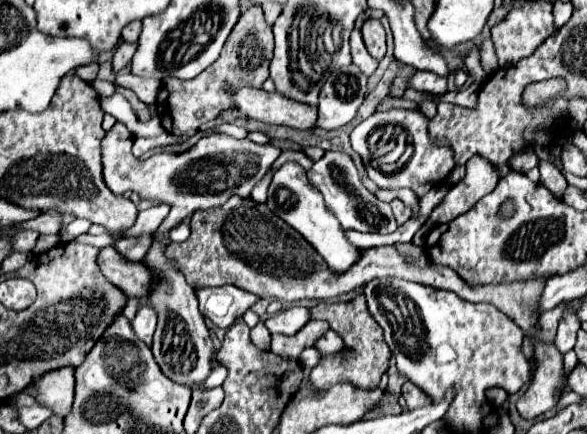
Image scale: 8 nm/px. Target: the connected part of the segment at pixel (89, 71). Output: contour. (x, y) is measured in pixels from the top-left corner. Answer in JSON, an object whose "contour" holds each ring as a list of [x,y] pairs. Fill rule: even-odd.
{"contour":[[[91,63],[91,65],[79,67],[75,73],[77,73],[77,75],[81,75],[81,79],[83,79],[83,81],[91,83],[91,81],[95,81],[95,77],[97,77],[97,71],[99,71],[99,65],[97,65],[97,63]]]}

